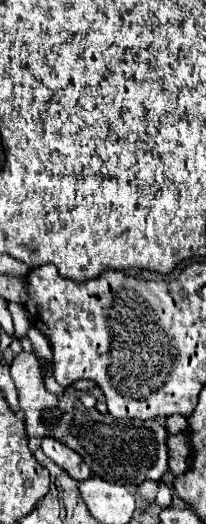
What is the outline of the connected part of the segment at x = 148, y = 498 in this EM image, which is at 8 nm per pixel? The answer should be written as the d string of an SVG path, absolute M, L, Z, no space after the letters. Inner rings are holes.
M146 480L144 484L136 484L136 496L138 496L146 506L154 504L156 494L158 494L158 482Z

